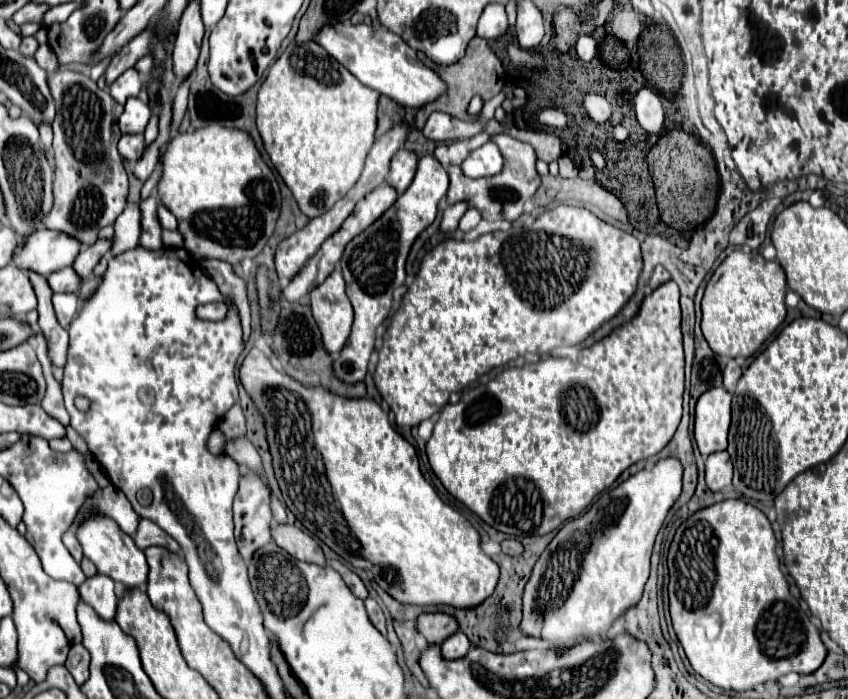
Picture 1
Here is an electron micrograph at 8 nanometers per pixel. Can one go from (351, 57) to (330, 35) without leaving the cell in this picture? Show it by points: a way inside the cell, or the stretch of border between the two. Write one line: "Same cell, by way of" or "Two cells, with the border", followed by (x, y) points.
Same cell, by way of (336, 49)

